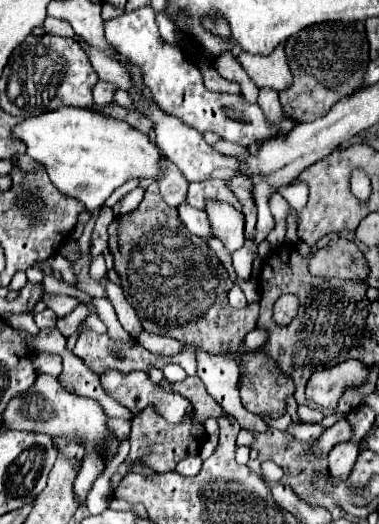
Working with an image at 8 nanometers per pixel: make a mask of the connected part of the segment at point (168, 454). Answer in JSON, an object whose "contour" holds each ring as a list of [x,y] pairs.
{"contour":[[[144,409],[144,413],[134,417],[132,419],[132,433],[130,433],[130,445],[132,447],[130,447],[126,461],[112,475],[112,491],[118,487],[122,477],[128,475],[128,471],[132,469],[134,463],[146,465],[148,469],[154,469],[158,473],[166,473],[166,471],[172,471],[176,467],[176,463],[182,461],[184,457],[198,455],[204,441],[198,441],[190,435],[190,425],[192,423],[186,423],[186,421],[182,425],[170,425],[168,421],[162,421],[162,417],[156,417],[154,409]]]}

